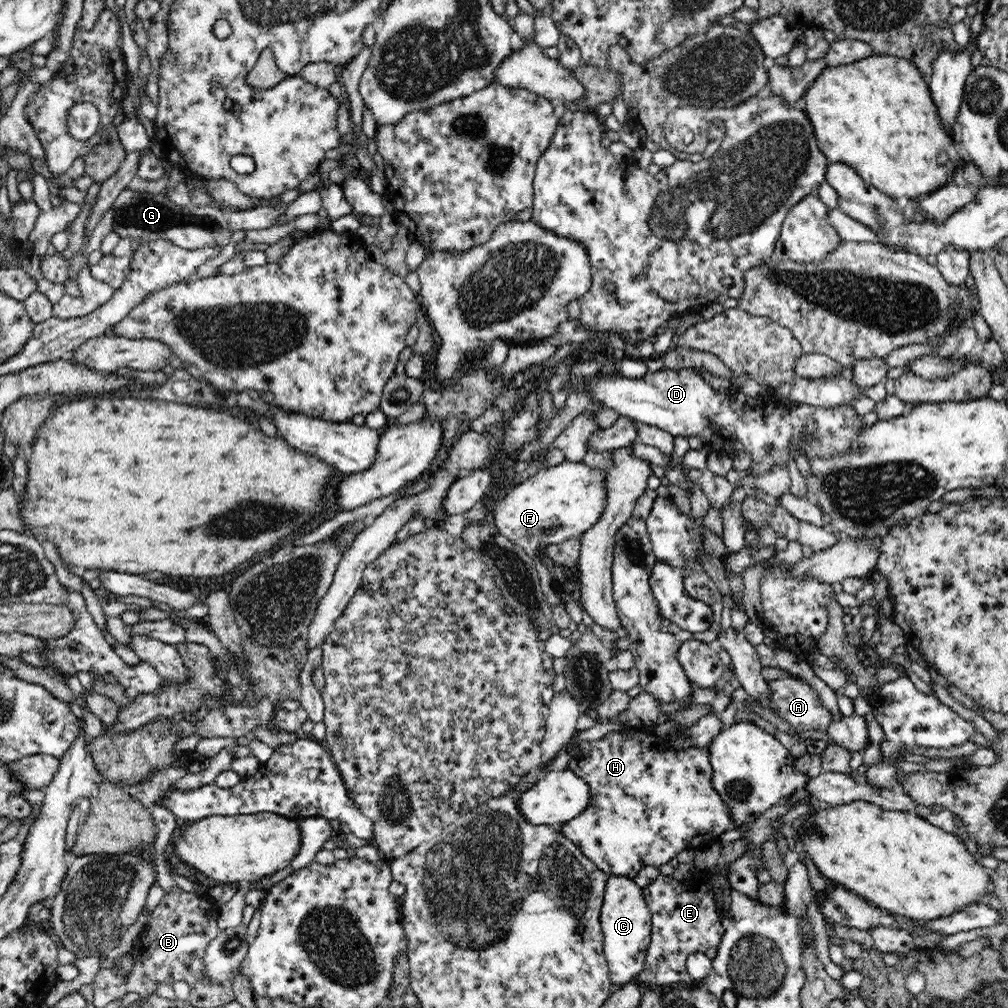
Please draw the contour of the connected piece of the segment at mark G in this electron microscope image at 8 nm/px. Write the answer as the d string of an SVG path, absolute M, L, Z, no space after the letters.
M124 187L113 206L110 206L110 209L100 219L87 246L83 247L82 253L87 256L88 261L88 255L101 247L103 239L110 232L116 232L120 239L129 238L131 241L146 242L164 239L190 250L211 246L220 246L222 250L230 243L232 237L232 229L230 229L227 218L219 208L211 206L198 208L191 204L176 206L162 193L137 192Z

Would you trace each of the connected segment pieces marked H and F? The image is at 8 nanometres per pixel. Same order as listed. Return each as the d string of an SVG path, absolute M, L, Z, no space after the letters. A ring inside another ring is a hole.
M626 728L618 732L607 732L604 738L594 741L592 745L580 742L574 750L570 751L571 760L568 770L576 773L590 787L590 798L588 810L584 814L580 814L577 818L572 818L568 823L559 826L564 836L568 837L576 846L579 847L581 853L586 855L596 866L607 875L625 876L633 879L641 868L646 865L660 867L664 863L668 864L679 852L691 847L698 847L699 844L711 842L720 837L726 830L736 829L736 821L732 820L732 813L728 811L724 801L718 796L713 784L711 783L712 765L710 762L710 751L705 748L686 748L686 750L673 750L667 744L667 741L660 737L656 732L646 732L644 729Z
M568 460L545 469L540 469L526 482L512 486L502 498L492 502L492 518L499 530L499 534L521 546L529 555L550 546L560 544L565 540L578 539L594 523L599 522L600 515L606 504L606 476L597 468L591 468L582 461L570 462Z

